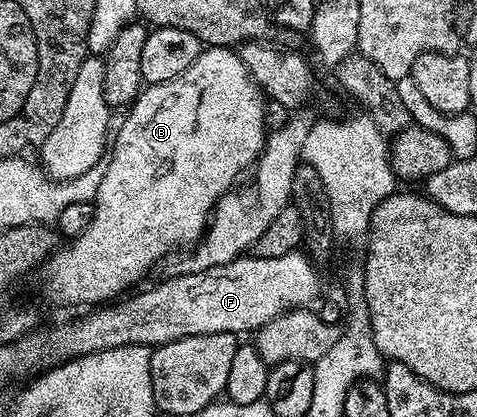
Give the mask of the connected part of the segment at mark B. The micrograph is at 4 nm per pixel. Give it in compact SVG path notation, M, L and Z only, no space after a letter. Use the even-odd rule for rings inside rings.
M206 47L199 54L199 58L195 58L195 62L191 62L191 66L187 66L187 70L183 70L183 74L179 74L179 78L171 78L167 82L142 87L137 99L124 113L126 116L125 121L121 124L121 129L118 132L116 129L115 135L112 137L111 155L108 157L109 165L107 165L107 160L104 165L105 172L100 173L101 182L97 187L97 195L92 201L91 226L87 226L87 230L83 230L83 234L62 243L53 255L40 265L41 288L45 291L46 298L53 304L89 304L85 306L101 306L106 302L116 301L122 294L130 291L128 288L132 284L139 283L148 274L149 268L155 267L157 263L158 267L170 254L197 244L205 233L206 225L213 215L217 200L238 183L236 180L240 178L241 172L247 171L246 173L248 173L254 167L261 154L261 148L265 144L267 135L265 131L265 101L266 97L263 95L261 87L249 76L247 66L243 66L240 55L232 47Z

